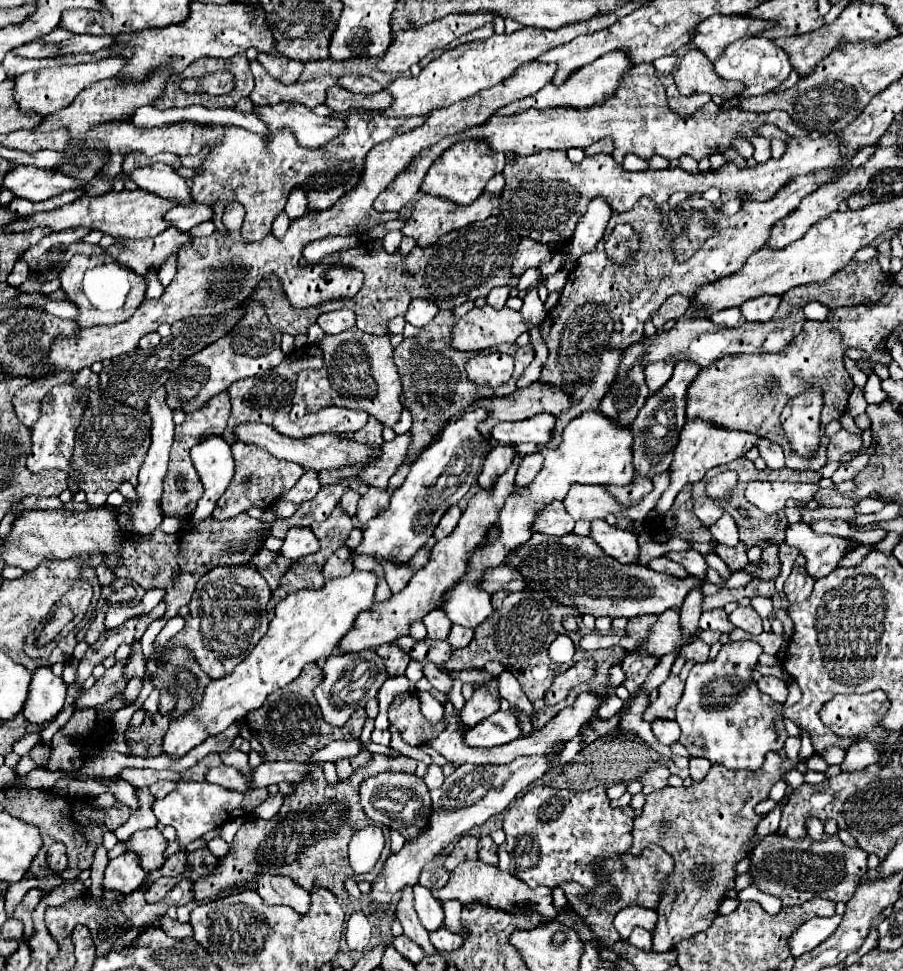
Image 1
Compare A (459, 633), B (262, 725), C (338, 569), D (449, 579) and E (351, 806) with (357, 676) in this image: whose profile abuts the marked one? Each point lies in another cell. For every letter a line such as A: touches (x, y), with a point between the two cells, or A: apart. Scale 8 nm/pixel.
A: apart
B: touches (320, 709)
C: apart
D: touches (351, 652)
E: apart

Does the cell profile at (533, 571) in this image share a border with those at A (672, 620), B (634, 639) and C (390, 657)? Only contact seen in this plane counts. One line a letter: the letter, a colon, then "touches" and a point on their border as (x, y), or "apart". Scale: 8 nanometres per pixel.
A: touches (667, 610)
B: touches (643, 614)
C: apart

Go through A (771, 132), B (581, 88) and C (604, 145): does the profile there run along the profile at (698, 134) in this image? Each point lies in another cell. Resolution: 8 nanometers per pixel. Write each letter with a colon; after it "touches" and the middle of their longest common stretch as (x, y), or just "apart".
A: touches (765, 124)
B: touches (567, 106)
C: touches (603, 138)

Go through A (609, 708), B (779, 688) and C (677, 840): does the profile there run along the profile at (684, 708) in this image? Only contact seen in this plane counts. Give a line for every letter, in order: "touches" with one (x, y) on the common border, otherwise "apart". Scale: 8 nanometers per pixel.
A: apart
B: touches (767, 694)
C: touches (745, 769)

